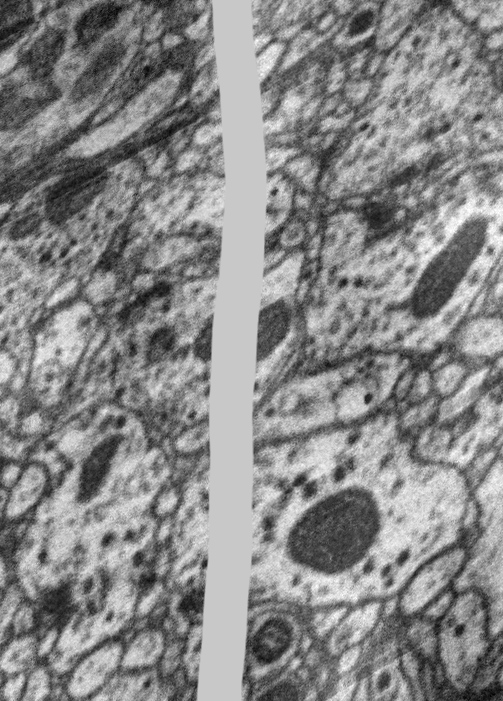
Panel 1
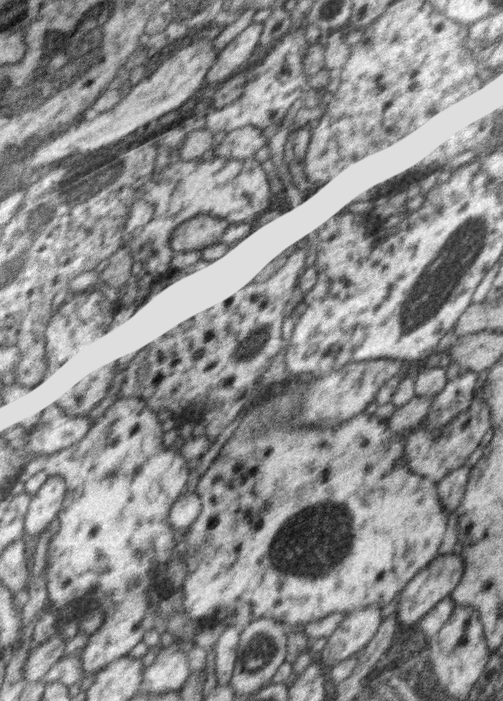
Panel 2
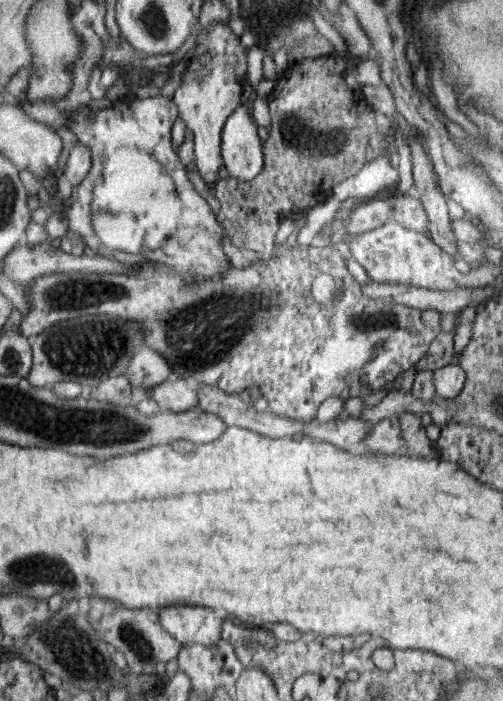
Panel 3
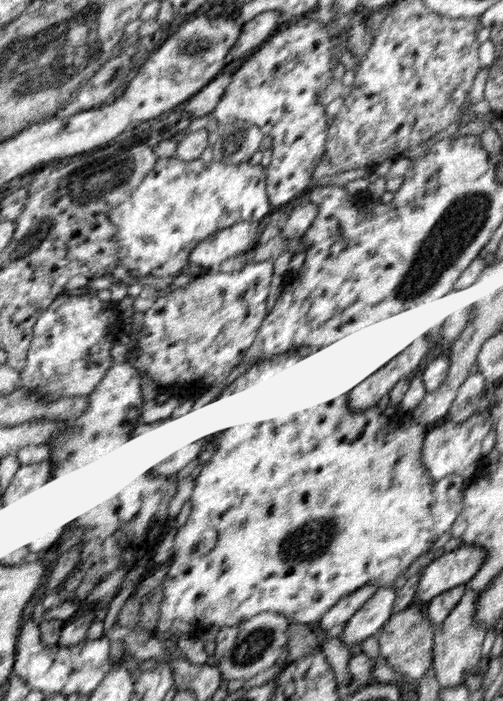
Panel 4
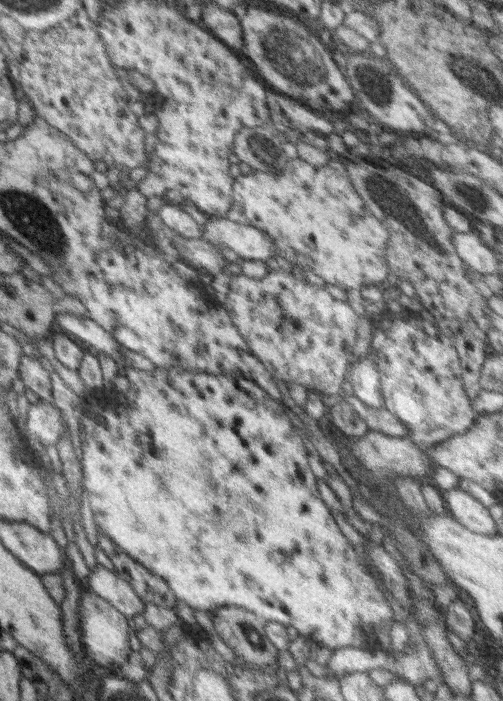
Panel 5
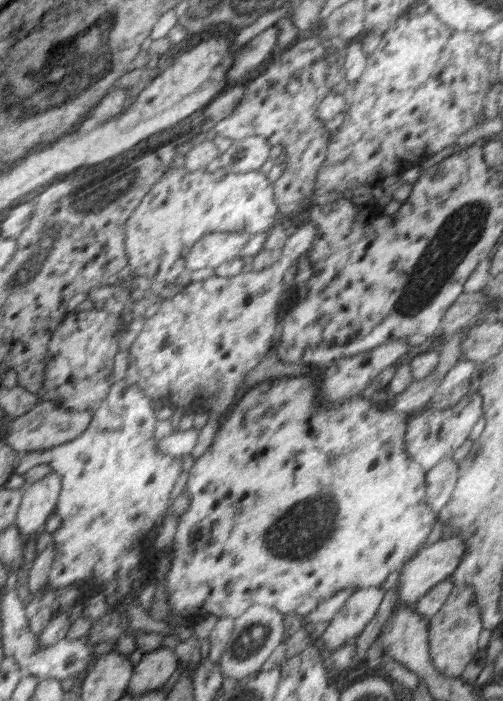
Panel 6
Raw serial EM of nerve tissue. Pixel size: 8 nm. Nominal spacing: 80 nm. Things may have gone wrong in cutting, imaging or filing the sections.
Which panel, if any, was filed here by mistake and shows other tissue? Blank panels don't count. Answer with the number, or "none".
3

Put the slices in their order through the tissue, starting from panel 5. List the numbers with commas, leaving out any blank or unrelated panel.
5, 4, 6, 2, 1

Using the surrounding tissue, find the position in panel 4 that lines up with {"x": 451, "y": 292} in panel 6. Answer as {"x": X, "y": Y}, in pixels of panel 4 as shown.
{"x": 448, "y": 287}

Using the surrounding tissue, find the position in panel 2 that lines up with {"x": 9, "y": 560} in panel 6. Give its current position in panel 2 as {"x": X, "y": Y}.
{"x": 14, "y": 568}

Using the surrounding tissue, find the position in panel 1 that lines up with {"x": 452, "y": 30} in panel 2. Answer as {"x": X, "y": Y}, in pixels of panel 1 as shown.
{"x": 475, "y": 40}

